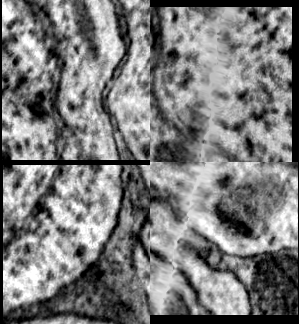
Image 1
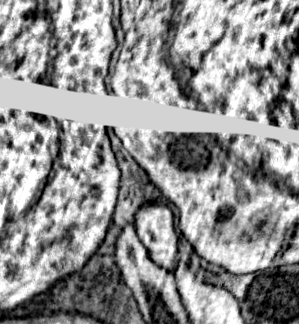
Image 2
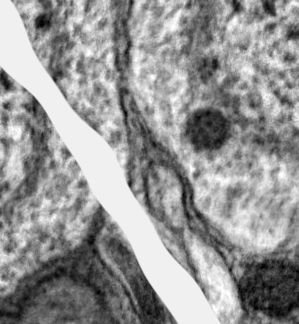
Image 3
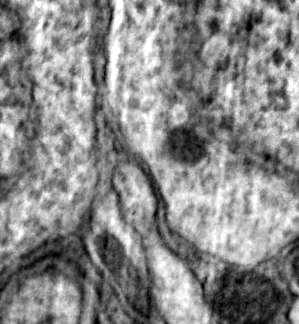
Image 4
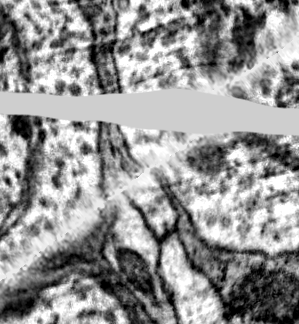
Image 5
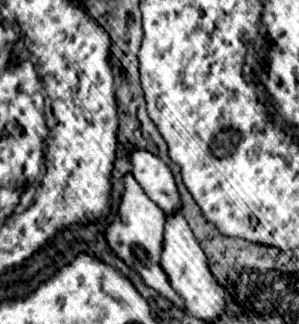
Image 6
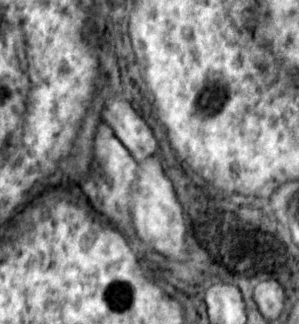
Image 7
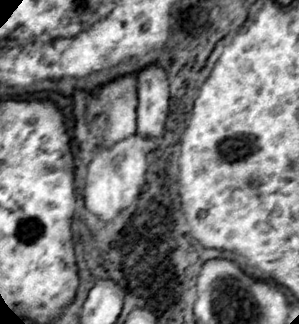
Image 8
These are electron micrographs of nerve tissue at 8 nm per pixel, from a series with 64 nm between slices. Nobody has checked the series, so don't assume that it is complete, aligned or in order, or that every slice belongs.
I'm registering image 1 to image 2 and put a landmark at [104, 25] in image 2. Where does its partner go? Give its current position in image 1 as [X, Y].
[102, 36]

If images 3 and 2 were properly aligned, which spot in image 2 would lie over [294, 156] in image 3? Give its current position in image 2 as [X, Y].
[280, 179]

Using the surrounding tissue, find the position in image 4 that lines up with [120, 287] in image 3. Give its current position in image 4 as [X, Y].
[107, 288]

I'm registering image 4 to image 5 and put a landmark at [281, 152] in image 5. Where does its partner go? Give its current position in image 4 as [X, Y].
[263, 144]

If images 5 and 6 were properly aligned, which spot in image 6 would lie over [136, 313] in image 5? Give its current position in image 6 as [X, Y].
[147, 304]

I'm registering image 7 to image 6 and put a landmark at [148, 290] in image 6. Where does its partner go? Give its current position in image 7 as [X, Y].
[132, 252]

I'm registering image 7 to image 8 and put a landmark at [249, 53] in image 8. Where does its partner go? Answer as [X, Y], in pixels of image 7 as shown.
[159, 16]

